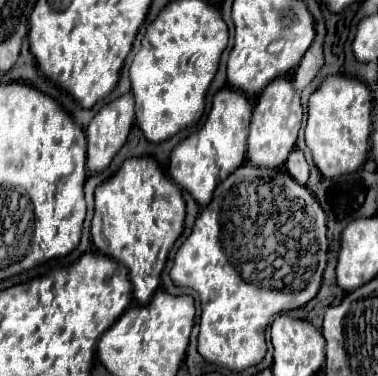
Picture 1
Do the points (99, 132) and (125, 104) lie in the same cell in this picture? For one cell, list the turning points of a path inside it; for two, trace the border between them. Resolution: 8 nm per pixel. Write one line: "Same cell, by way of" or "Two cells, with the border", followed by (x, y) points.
Same cell, by way of (107, 112)

